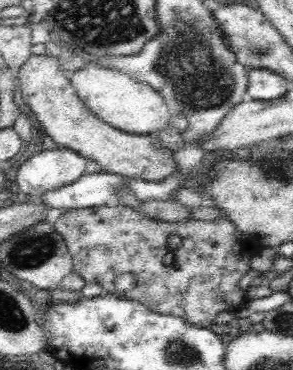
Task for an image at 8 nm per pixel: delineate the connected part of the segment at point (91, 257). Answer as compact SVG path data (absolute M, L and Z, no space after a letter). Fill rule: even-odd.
M105 204L99 207L65 210L55 220L53 226L65 240L65 245L72 255L73 272L79 274L87 284L97 283L105 293L141 302L155 313L173 314L175 317L183 318L190 325L210 328L213 319L219 313L233 312L247 300L245 290L239 288L239 281L250 270L247 263L241 262L245 251L243 234L227 217L208 221L193 217L182 222L166 222L147 217L136 208ZM171 235L181 237L181 247L169 249L167 239ZM123 273L132 273L136 277L136 286L132 290L121 293L115 288L115 277ZM169 276L173 287L157 287L157 289L143 287L143 285L151 285L153 281L163 281L163 277L167 279Z

